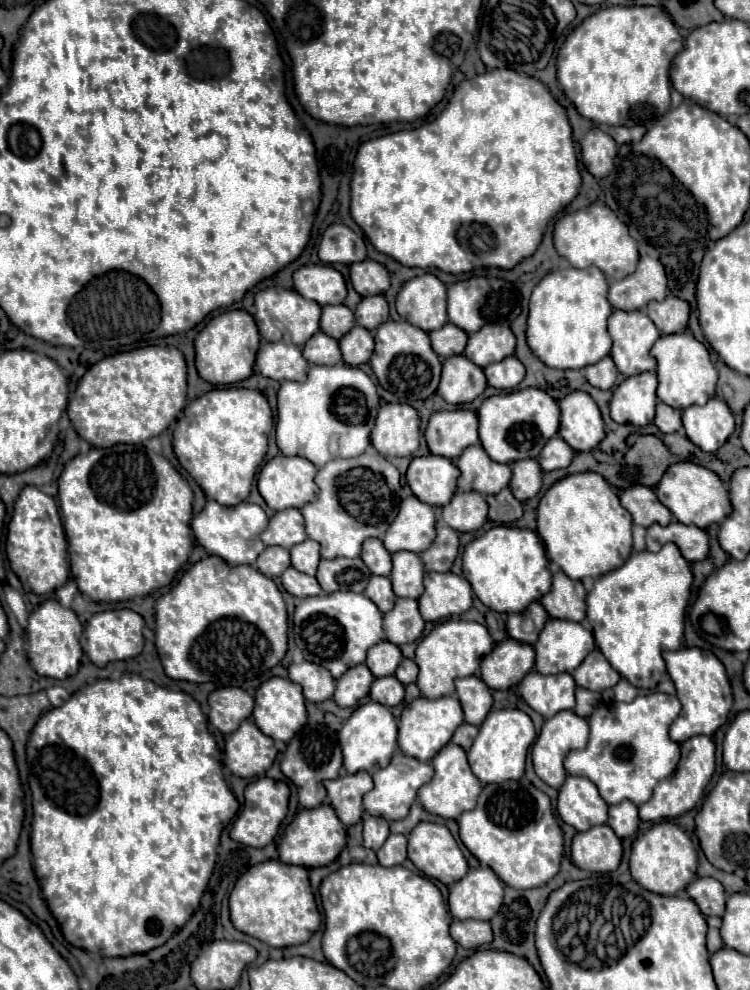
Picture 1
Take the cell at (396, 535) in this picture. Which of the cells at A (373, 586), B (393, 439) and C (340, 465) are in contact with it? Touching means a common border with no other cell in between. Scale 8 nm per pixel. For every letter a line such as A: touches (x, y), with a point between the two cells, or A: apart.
A: apart
B: apart
C: touches (392, 521)

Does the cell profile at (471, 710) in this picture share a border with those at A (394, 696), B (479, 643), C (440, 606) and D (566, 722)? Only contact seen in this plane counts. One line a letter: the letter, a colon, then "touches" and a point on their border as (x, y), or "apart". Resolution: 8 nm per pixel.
A: apart
B: touches (461, 676)
C: apart
D: apart

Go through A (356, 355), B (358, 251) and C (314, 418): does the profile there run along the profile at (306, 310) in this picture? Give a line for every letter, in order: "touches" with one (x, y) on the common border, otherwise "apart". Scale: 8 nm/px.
A: apart
B: apart
C: apart

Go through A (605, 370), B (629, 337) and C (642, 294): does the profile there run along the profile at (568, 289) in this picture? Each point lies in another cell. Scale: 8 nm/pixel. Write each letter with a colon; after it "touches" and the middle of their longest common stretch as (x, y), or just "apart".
A: touches (596, 361)
B: touches (609, 332)
C: touches (607, 296)

